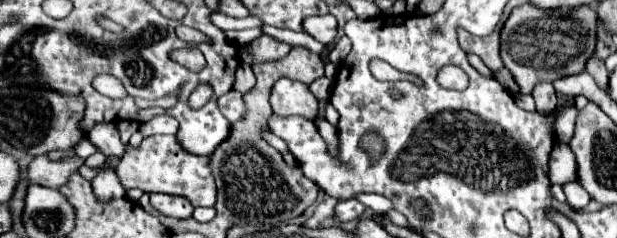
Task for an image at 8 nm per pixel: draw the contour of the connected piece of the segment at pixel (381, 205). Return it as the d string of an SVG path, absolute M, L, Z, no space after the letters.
M361 193L361 195L357 195L357 199L363 203L363 205L367 205L367 207L371 207L373 211L375 211L375 215L381 215L381 213L385 213L385 211L389 211L389 209L393 209L393 205L391 205L391 201L387 199L387 197L381 197L381 195L369 195L369 193Z

